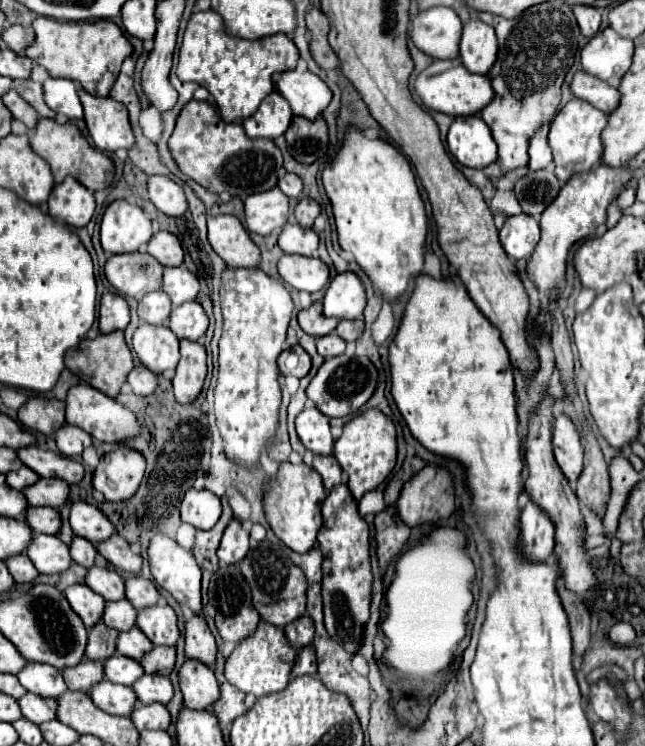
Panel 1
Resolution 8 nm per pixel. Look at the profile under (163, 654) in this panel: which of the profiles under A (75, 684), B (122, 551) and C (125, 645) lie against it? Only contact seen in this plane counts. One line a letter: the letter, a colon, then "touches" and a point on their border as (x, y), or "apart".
A: apart
B: apart
C: touches (147, 653)

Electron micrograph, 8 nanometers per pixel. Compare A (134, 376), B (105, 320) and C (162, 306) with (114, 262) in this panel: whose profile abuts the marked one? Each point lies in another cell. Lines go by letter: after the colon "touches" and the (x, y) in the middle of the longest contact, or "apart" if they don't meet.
A: apart
B: touches (119, 293)
C: touches (148, 292)

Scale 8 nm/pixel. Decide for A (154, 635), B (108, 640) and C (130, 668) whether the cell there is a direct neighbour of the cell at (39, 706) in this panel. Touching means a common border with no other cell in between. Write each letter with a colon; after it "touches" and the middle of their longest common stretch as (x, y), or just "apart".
A: apart
B: apart
C: apart

